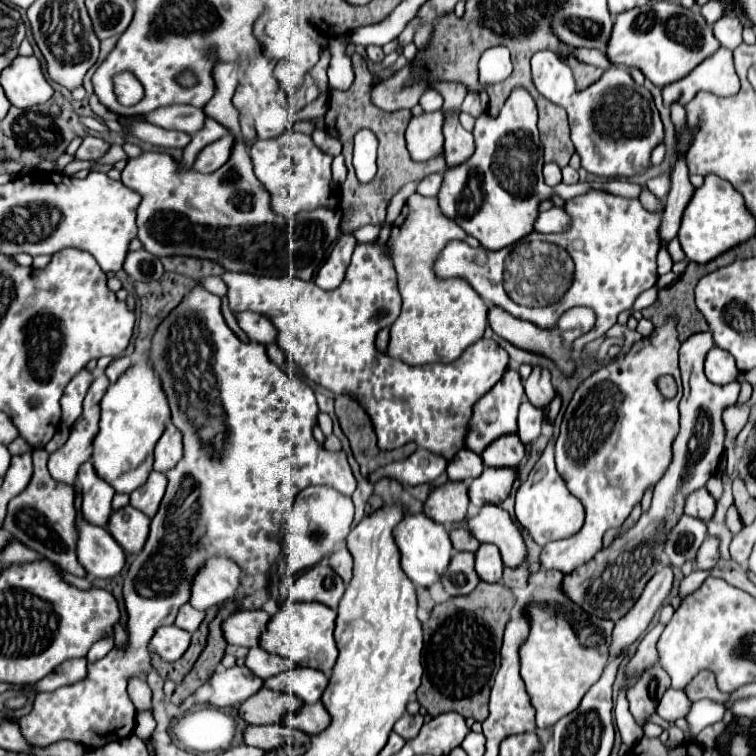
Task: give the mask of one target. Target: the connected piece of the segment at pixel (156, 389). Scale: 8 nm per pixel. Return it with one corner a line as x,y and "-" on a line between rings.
148,357
134,363
118,383
110,385
102,399
100,433
94,441
92,463
96,473
108,481
118,493
132,493
146,483
153,470
153,452
166,421
170,421
170,407
162,385
152,371

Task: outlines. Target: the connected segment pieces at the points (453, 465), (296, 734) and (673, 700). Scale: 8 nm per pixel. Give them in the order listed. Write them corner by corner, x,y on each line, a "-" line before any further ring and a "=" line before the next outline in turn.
462,449
458,451
458,455
454,455
454,459
448,461
446,475
450,481
472,481
482,473
482,469
484,463
480,455
476,455
470,449
=
248,725
242,733
242,741
246,745
252,745
252,747
258,747
258,749
264,749
264,751
270,751
270,749
276,749
280,745
306,745
310,743
308,735
304,735
302,731
296,731
296,729
290,729
286,725
=
668,689
668,691
662,695
662,699
660,699
658,707
656,707
656,713
658,713
662,719
666,719
668,723
674,723
678,717
686,717
690,705
692,705
690,699
688,699
682,691
678,691
678,689

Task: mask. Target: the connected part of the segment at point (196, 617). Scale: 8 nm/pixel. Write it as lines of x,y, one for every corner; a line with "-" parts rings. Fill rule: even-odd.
184,603
184,605
180,607
180,611
178,611
176,625
178,625
180,629
184,629
184,631
194,633
194,631
198,629
198,625
202,623
202,619
204,619
204,613
202,613
202,611
198,611
198,609
190,607
188,603

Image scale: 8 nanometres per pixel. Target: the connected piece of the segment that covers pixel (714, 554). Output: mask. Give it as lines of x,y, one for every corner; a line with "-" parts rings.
706,537
704,543
702,543
702,547
698,549
694,567
702,569
702,571
710,571
716,565
716,561
718,561
718,539

